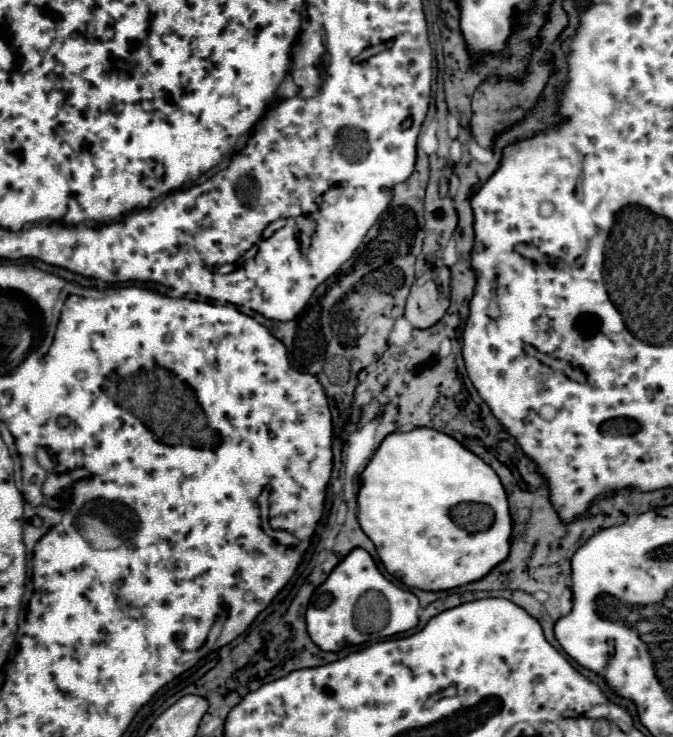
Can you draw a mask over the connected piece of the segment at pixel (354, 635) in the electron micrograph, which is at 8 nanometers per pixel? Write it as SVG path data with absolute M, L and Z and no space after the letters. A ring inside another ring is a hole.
M356 548L332 570L328 580L316 588L306 610L306 624L308 634L318 648L338 652L346 644L364 644L416 628L418 610L418 598L386 580L372 556L366 550Z

